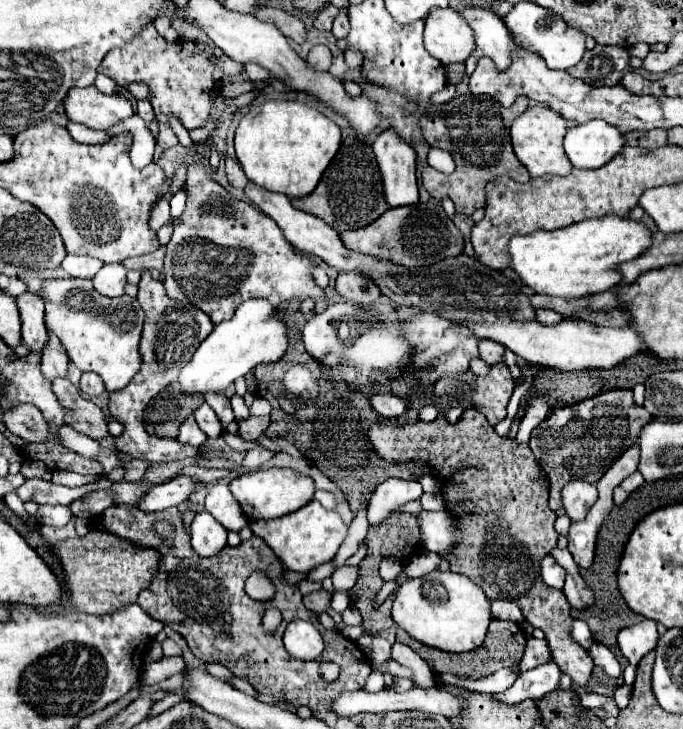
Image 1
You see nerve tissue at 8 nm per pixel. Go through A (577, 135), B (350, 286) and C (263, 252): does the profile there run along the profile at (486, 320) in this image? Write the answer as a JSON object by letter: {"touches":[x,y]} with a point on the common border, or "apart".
{"A":"apart","B":{"touches":[368,278]},"C":{"touches":[274,222]}}

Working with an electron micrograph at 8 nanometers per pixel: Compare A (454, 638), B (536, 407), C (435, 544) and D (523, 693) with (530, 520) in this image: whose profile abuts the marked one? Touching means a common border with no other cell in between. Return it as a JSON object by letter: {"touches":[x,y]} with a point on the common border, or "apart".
{"A":{"touches":[472,582]},"B":{"touches":[519,425]},"C":{"touches":[453,534]},"D":{"touches":[557,665]}}

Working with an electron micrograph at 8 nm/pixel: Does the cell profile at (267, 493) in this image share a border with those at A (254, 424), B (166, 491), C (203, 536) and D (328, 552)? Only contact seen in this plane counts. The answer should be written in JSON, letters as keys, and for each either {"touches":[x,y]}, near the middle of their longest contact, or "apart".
{"A":"apart","B":"apart","C":"apart","D":{"touches":[284,515]}}

